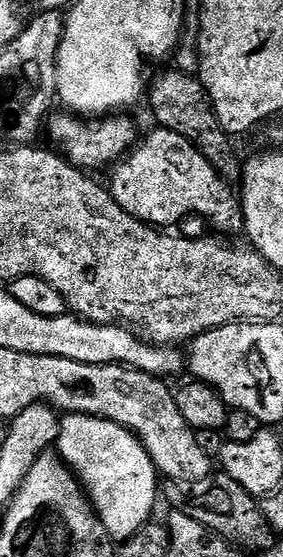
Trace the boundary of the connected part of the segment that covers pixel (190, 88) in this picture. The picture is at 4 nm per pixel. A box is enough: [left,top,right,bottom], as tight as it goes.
[149,74,229,164]

